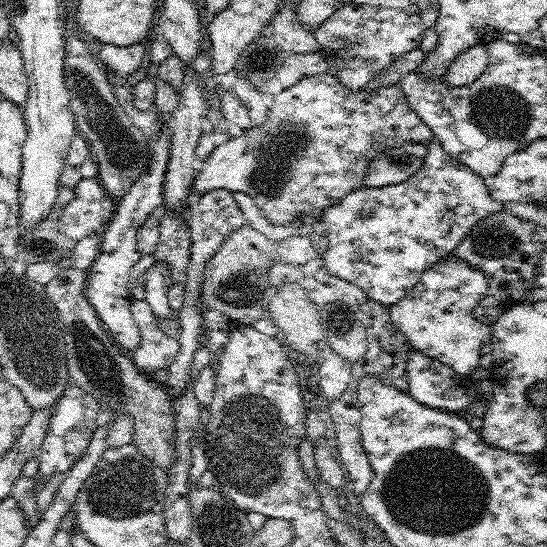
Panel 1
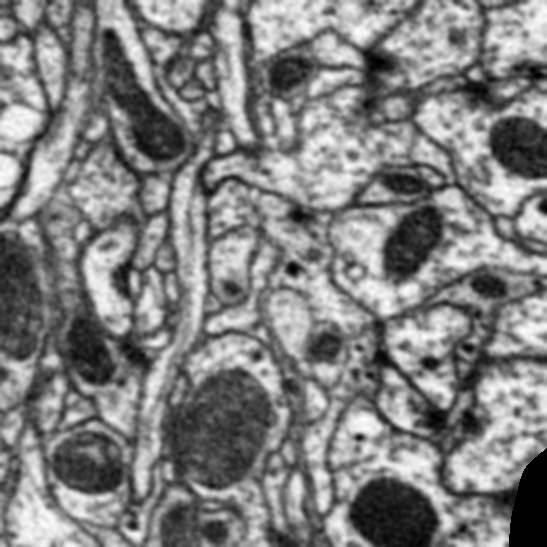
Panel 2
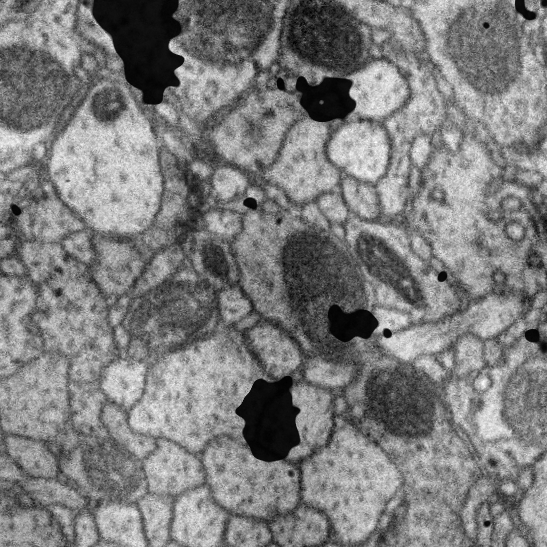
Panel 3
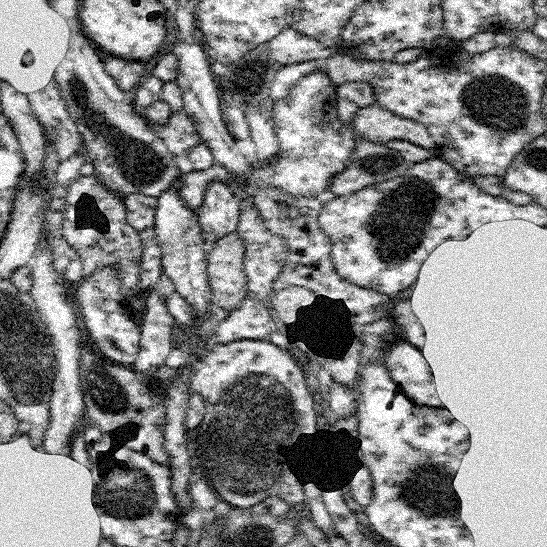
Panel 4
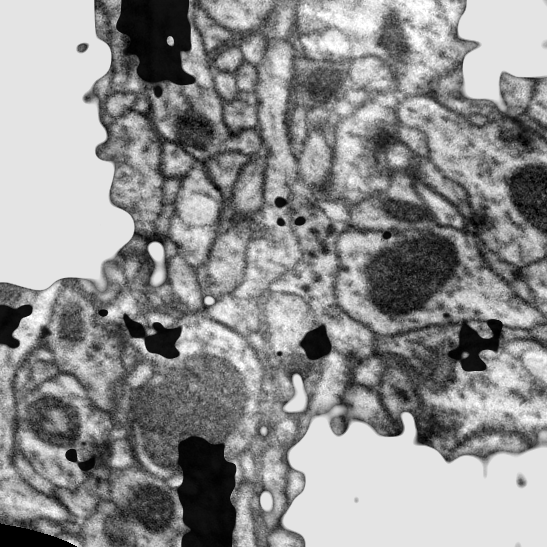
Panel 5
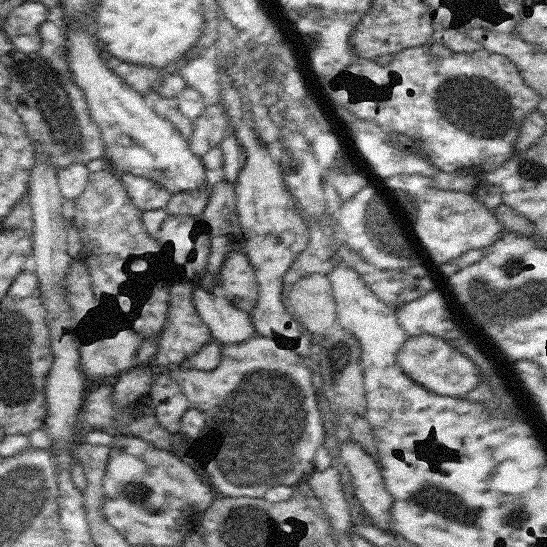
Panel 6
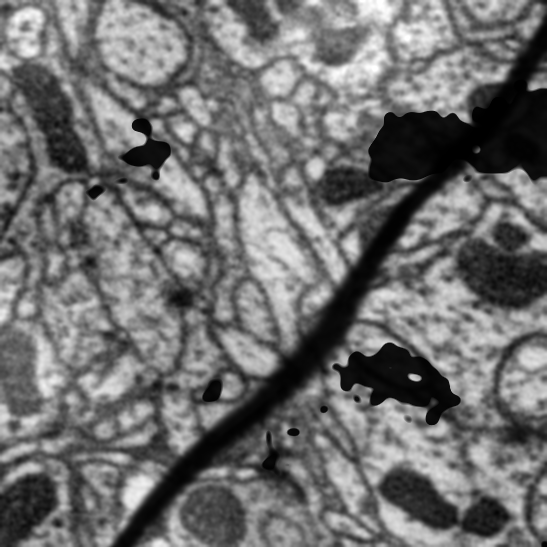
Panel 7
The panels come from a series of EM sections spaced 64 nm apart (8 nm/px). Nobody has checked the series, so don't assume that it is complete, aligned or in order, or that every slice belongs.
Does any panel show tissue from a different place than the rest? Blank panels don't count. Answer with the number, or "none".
3

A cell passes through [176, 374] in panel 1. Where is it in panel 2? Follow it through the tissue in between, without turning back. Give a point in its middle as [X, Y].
[229, 207]

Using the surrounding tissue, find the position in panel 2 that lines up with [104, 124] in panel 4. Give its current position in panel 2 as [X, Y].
[133, 97]

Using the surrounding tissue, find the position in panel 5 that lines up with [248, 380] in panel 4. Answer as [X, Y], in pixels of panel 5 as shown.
[209, 362]

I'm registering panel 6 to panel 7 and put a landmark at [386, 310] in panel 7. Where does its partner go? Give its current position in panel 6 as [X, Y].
[436, 322]

